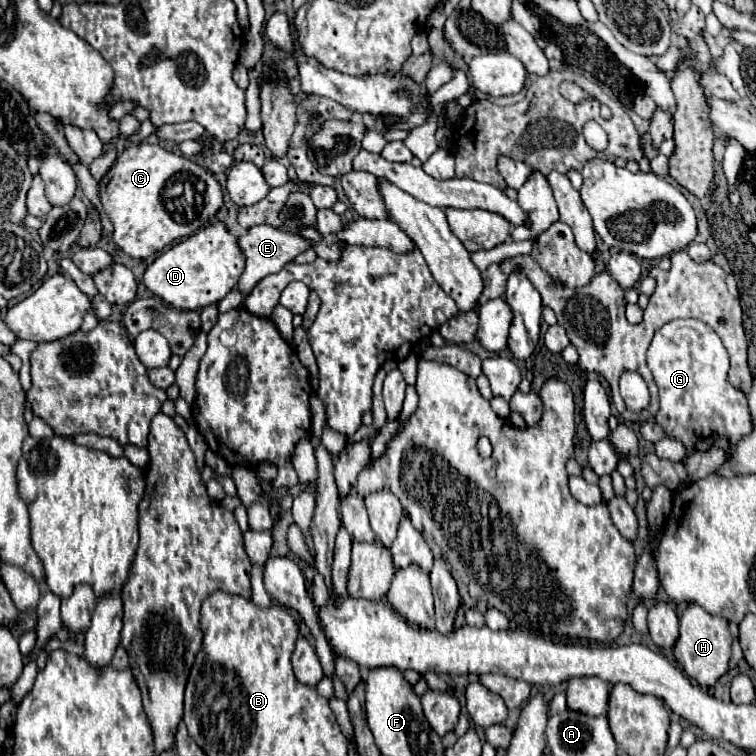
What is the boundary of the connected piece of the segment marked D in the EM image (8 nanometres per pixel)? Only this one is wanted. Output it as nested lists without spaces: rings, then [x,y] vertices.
[[[217,220],[157,256],[147,268],[143,282],[155,296],[163,298],[173,308],[201,310],[209,304],[221,302],[237,286],[243,266],[245,256],[239,248],[239,240]]]

